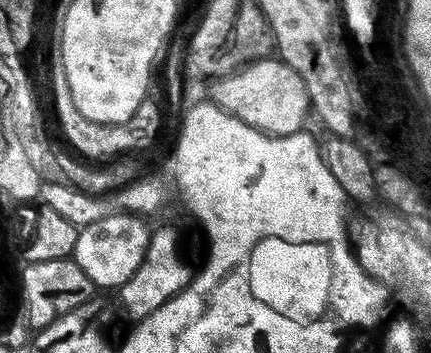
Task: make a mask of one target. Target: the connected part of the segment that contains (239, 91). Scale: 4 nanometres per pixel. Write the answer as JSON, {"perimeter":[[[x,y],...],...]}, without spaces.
{"perimeter":[[[273,56],[258,58],[232,74],[218,77],[213,86],[212,101],[266,134],[295,134],[302,129],[305,117],[310,117],[309,93],[303,80],[286,64]]]}

